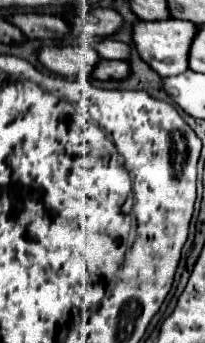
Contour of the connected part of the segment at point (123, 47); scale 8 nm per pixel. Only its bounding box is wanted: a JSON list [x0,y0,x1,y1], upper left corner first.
[96,40,132,62]

